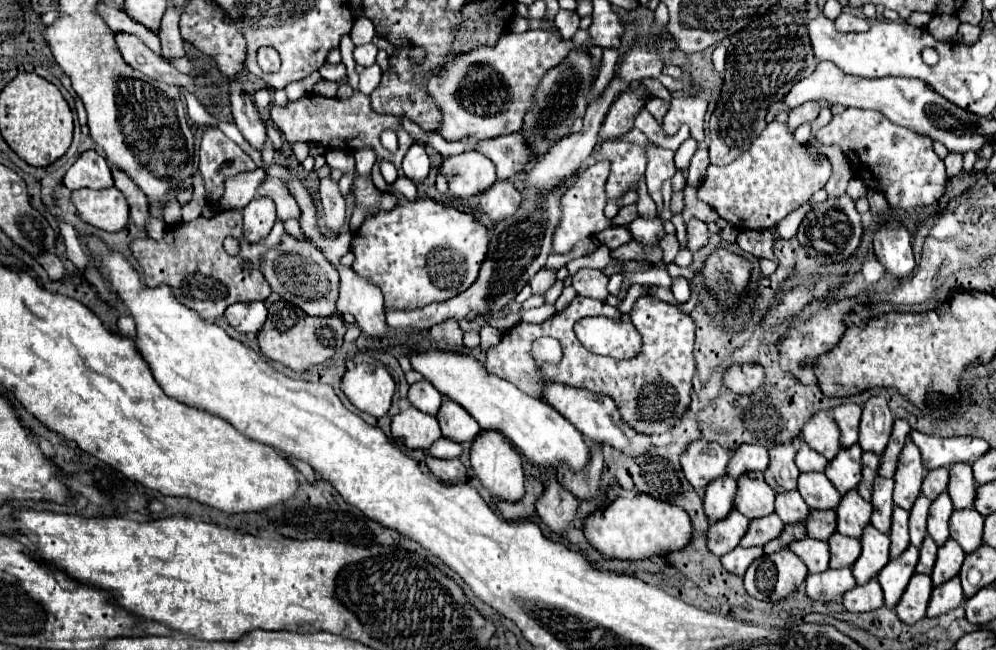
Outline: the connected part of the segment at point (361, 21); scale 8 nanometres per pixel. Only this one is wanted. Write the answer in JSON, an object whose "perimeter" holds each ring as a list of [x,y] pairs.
{"perimeter":[[[359,15],[353,29],[351,29],[351,39],[355,45],[365,45],[365,43],[371,43],[371,39],[375,37],[375,27],[373,23],[365,17],[365,15]]]}

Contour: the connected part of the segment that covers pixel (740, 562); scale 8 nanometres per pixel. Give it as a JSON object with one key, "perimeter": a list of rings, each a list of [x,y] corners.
{"perimeter":[[[737,547],[733,549],[731,553],[723,555],[721,557],[721,563],[723,567],[729,571],[729,573],[735,573],[739,577],[743,577],[743,573],[747,571],[747,567],[751,565],[751,561],[755,561],[757,557],[763,555],[763,549],[761,547],[751,547],[751,549],[745,549],[745,547]]]}

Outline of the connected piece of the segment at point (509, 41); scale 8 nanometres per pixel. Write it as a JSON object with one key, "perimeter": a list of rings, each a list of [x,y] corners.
{"perimeter":[[[543,29],[525,33],[503,33],[497,45],[477,45],[467,53],[447,53],[447,61],[425,81],[427,95],[441,111],[437,133],[445,141],[491,139],[521,129],[523,115],[531,105],[533,91],[547,69],[555,67],[575,49],[557,33]]]}

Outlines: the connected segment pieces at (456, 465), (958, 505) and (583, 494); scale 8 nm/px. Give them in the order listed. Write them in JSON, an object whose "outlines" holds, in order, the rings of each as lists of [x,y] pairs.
{"outlines":[[[[427,455],[427,467],[429,467],[429,471],[439,481],[445,481],[445,483],[457,483],[459,477],[465,477],[467,475],[467,469],[463,467],[463,463],[459,459],[441,461],[441,459],[435,459],[435,457]]],[[[963,463],[951,465],[949,475],[951,475],[951,479],[949,479],[947,493],[951,495],[953,507],[955,509],[969,509],[969,507],[973,507],[977,485],[975,485],[975,479],[973,479],[971,465],[963,465]]],[[[593,445],[591,447],[591,461],[589,461],[587,469],[581,471],[579,475],[575,475],[575,473],[571,473],[571,469],[561,465],[557,471],[557,481],[561,483],[561,487],[571,491],[579,501],[599,499],[601,497],[601,487],[599,487],[601,471],[603,471],[601,447]]]]}

